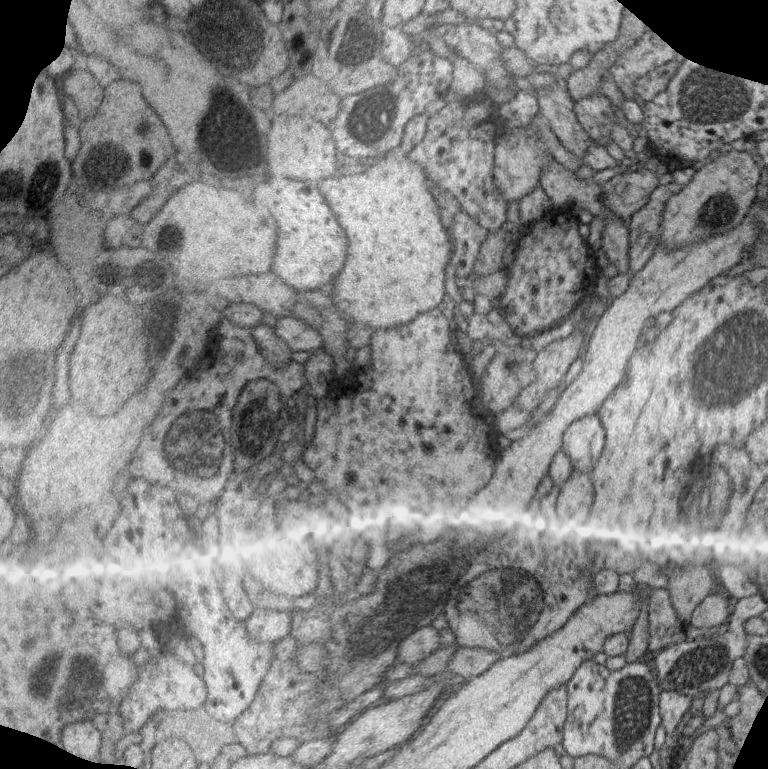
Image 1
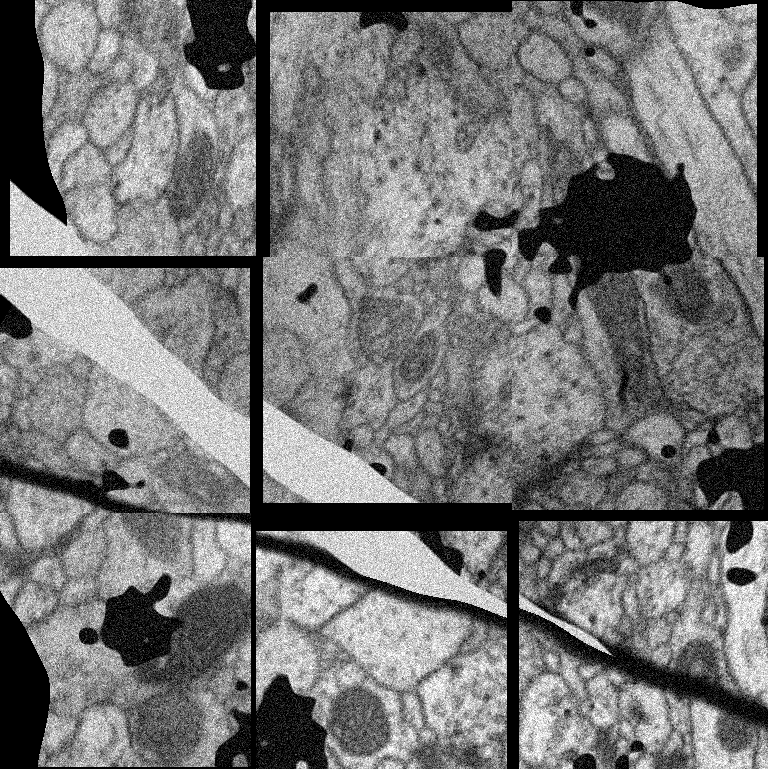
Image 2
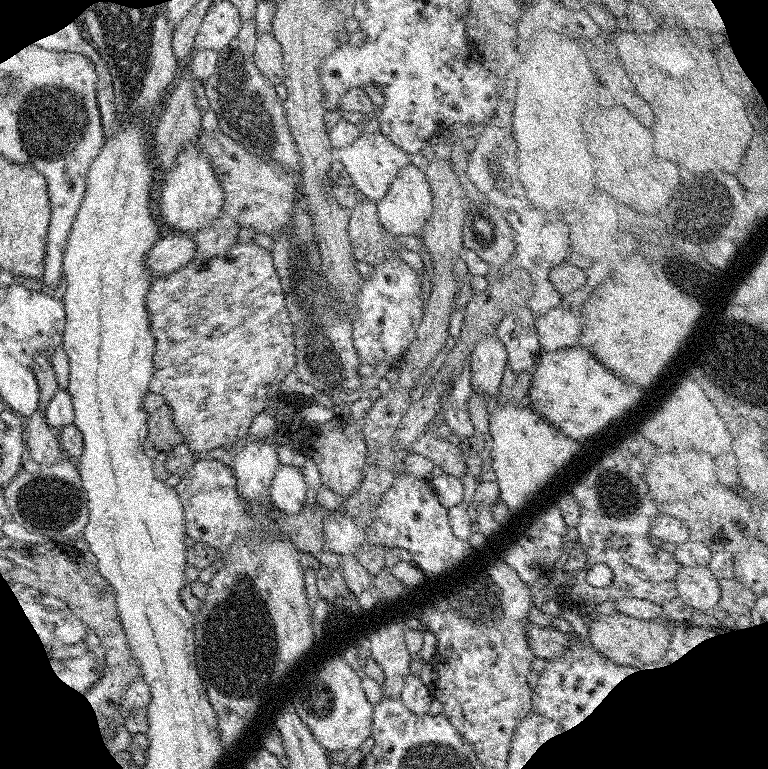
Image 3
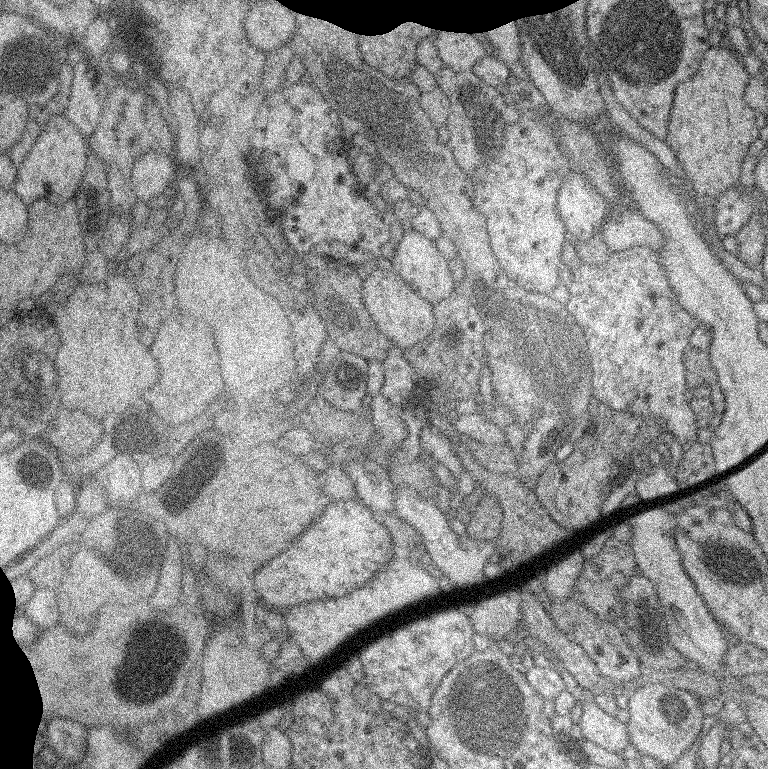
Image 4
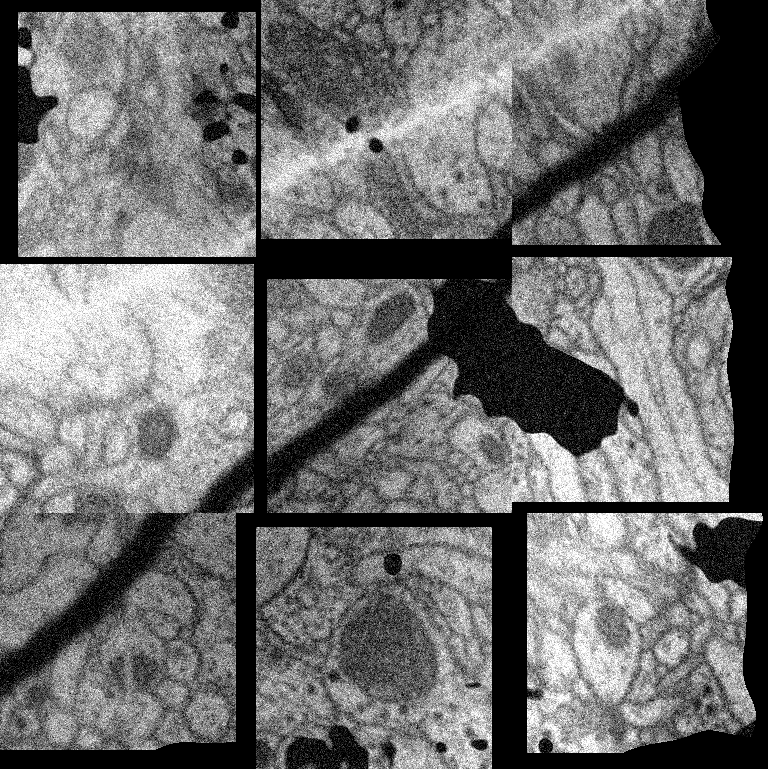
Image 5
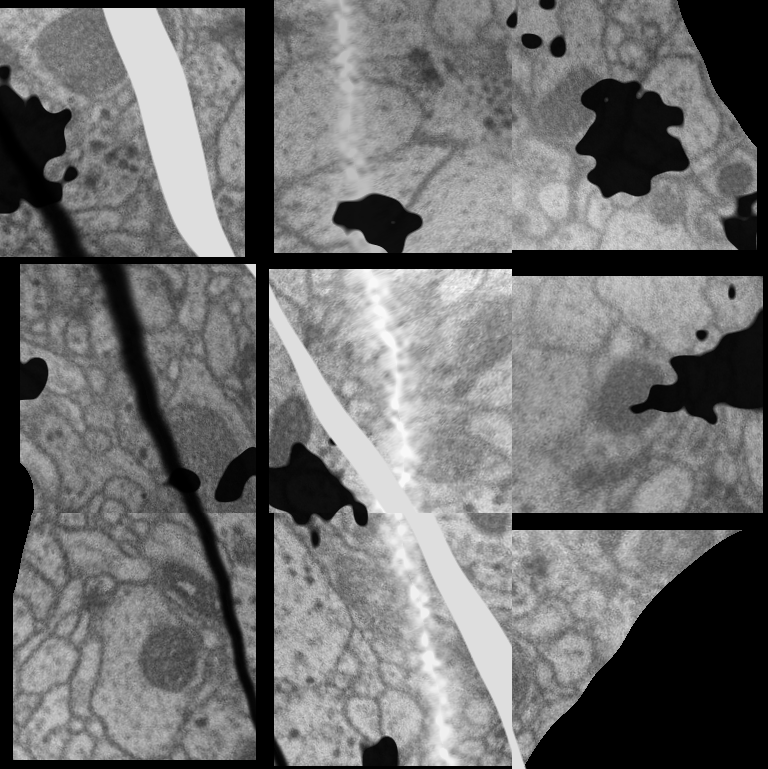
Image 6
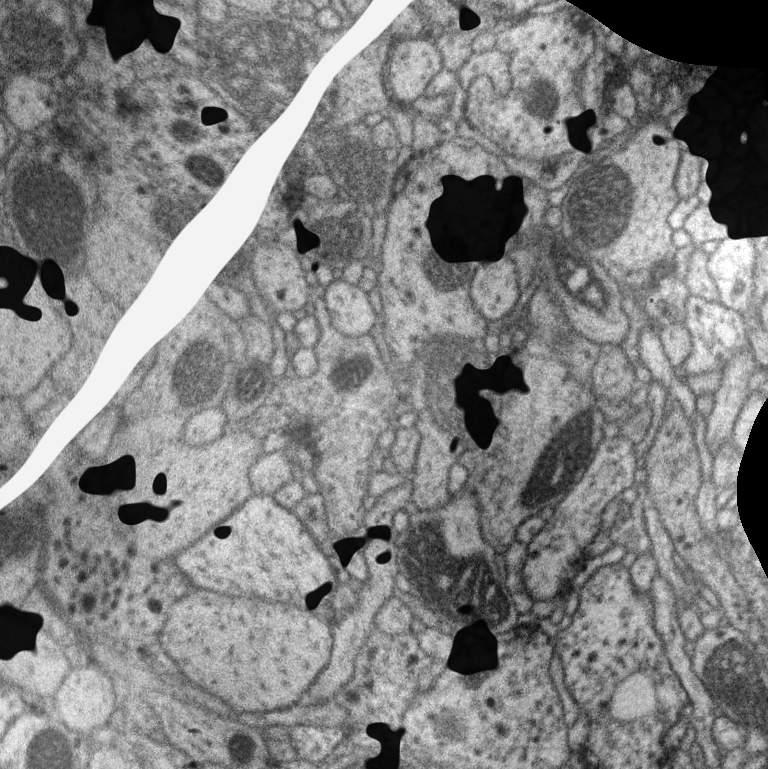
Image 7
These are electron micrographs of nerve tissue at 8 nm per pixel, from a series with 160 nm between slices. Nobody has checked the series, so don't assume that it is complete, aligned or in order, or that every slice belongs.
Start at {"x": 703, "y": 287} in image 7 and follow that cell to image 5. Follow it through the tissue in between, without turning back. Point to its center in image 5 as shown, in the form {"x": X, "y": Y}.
{"x": 645, "y": 156}

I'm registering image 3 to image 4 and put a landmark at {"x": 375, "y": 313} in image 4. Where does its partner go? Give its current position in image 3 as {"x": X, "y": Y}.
{"x": 433, "y": 193}

